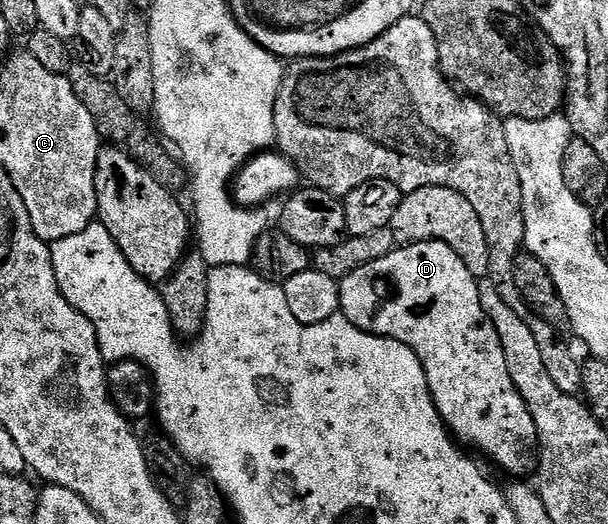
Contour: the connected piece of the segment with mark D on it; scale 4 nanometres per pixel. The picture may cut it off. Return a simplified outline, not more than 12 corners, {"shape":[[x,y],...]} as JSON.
{"shape":[[439,240],[339,283],[411,348],[443,424],[514,478],[536,464],[478,280]]}

